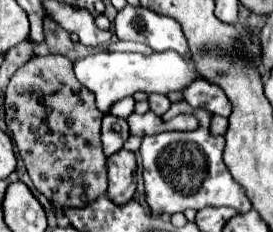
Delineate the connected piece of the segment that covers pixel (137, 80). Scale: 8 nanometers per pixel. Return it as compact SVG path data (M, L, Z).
M164 51L164 53L96 53L88 55L86 59L78 59L74 63L74 73L78 81L88 87L88 91L94 93L96 97L96 107L102 113L108 113L110 107L124 97L134 95L136 91L144 93L170 93L170 91L182 91L182 87L190 85L194 79L202 79L198 69L194 67L194 59L182 57L176 51Z

